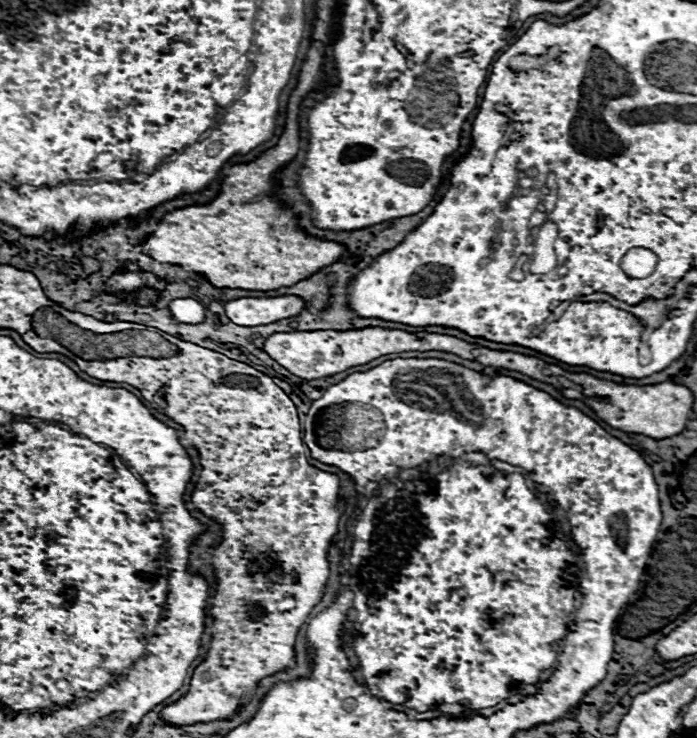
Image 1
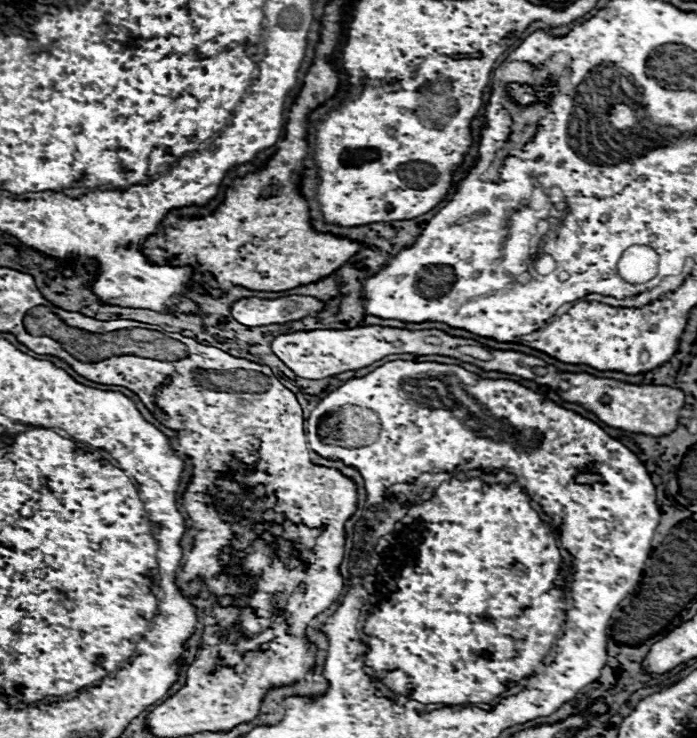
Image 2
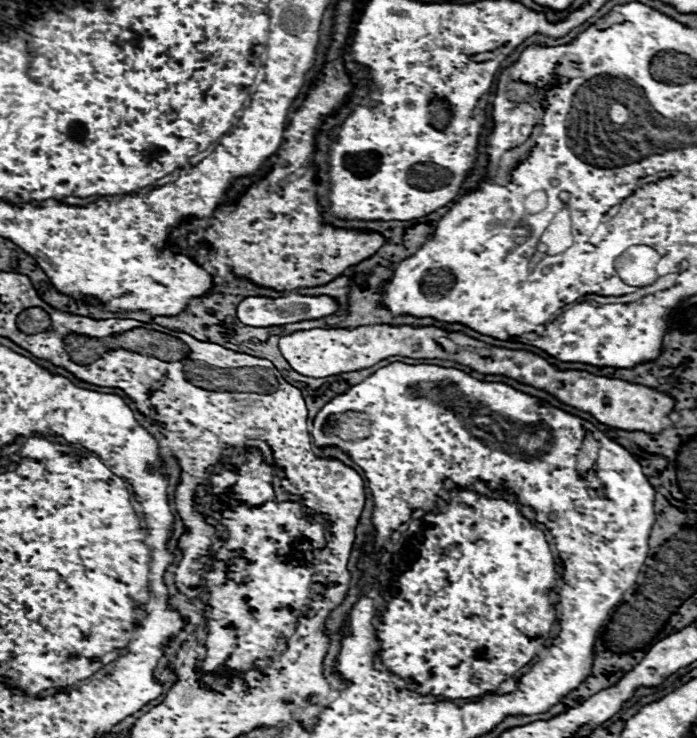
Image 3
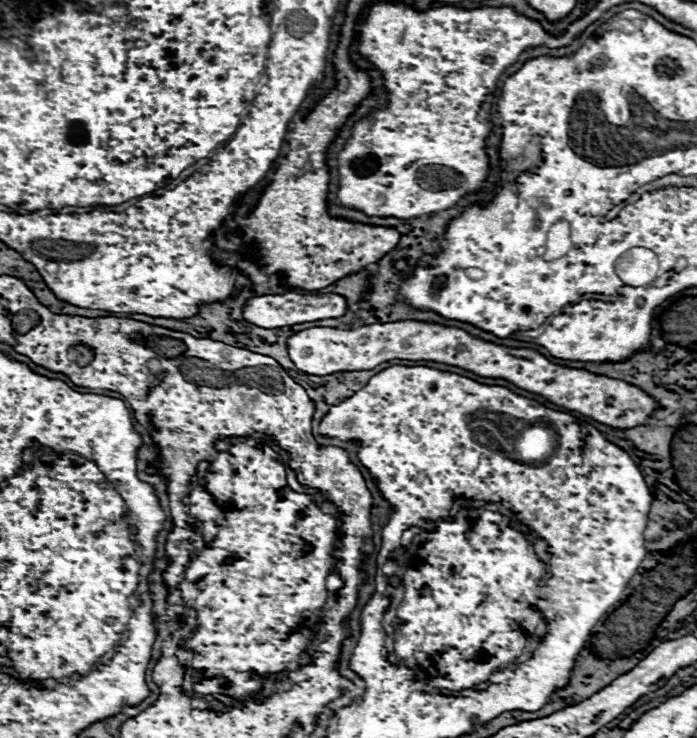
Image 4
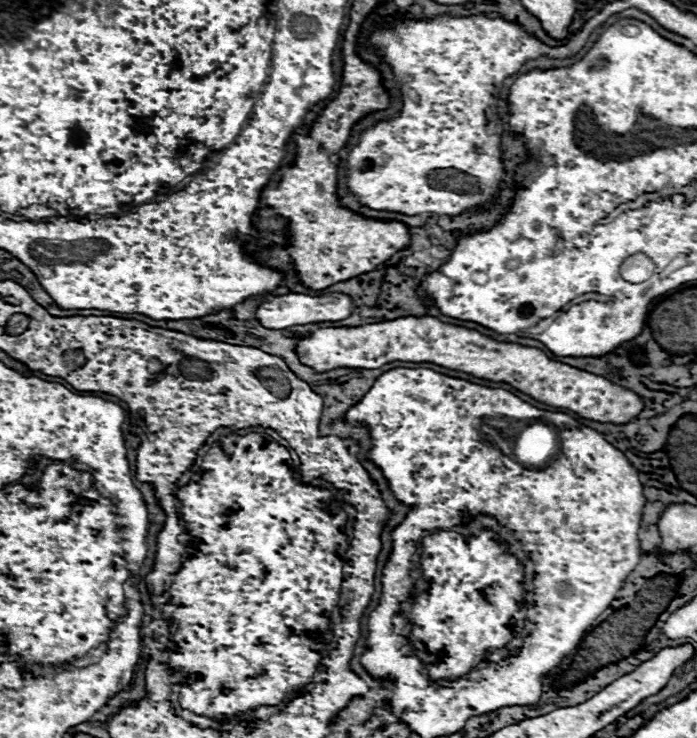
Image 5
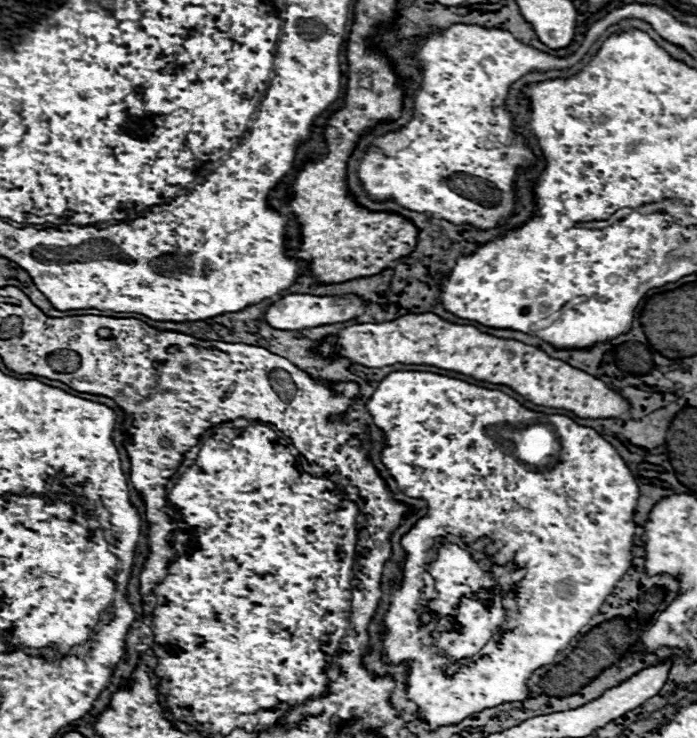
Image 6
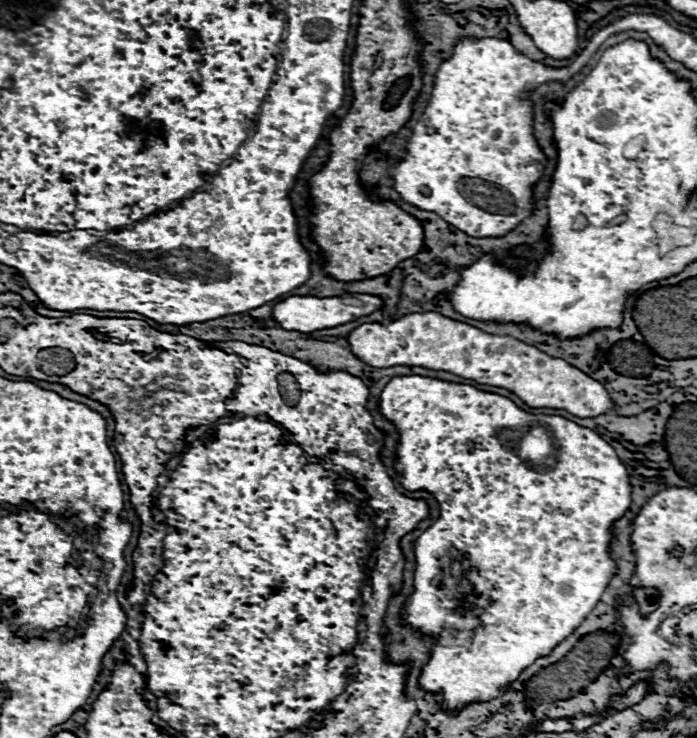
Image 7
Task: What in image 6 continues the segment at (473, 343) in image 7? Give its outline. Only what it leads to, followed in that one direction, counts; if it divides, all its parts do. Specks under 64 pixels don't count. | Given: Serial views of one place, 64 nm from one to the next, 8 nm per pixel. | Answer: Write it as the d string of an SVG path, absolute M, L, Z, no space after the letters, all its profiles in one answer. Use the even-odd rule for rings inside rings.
M432 312L406 314L384 324L356 324L344 328L338 336L330 336L328 342L322 344L320 352L324 356L338 352L340 356L356 364L366 364L368 368L382 368L400 362L454 370L490 384L504 384L532 404L566 408L580 418L620 418L630 408L628 400L612 392L602 380L562 360L550 358L534 346L484 334L474 326L452 324Z

